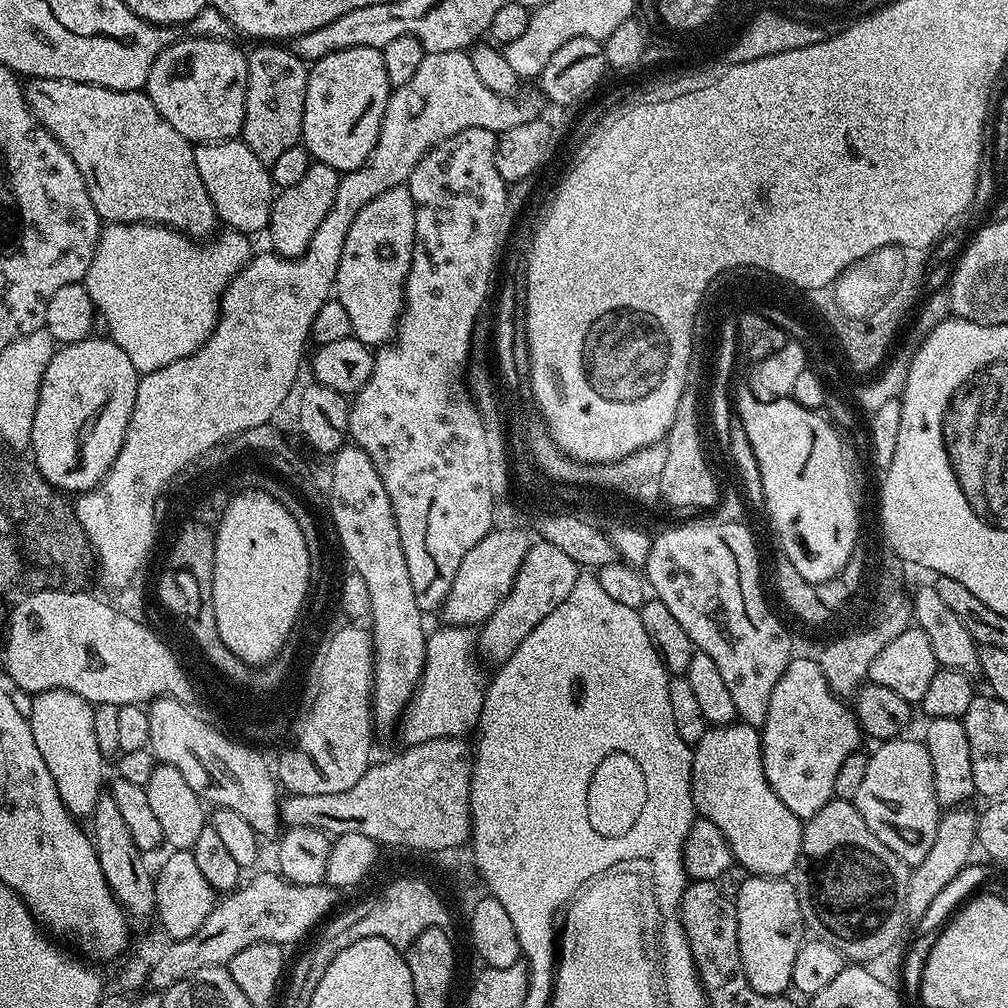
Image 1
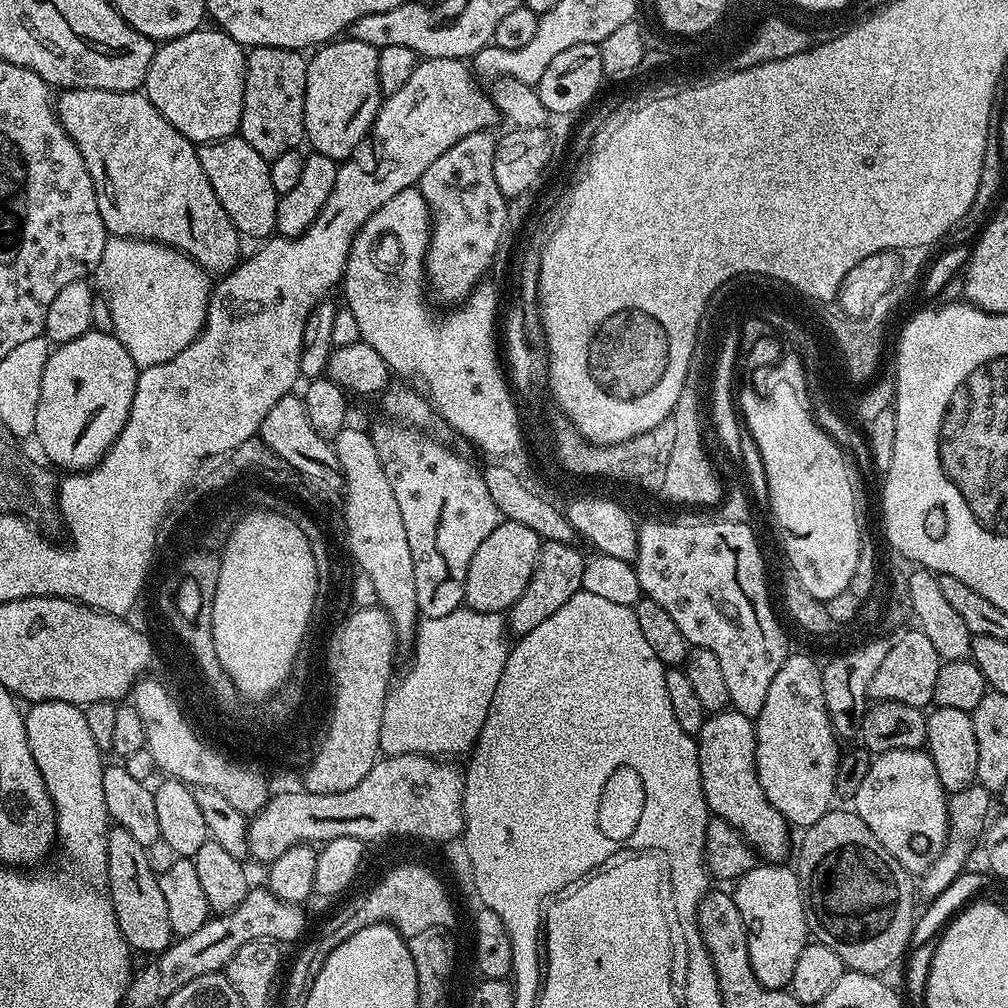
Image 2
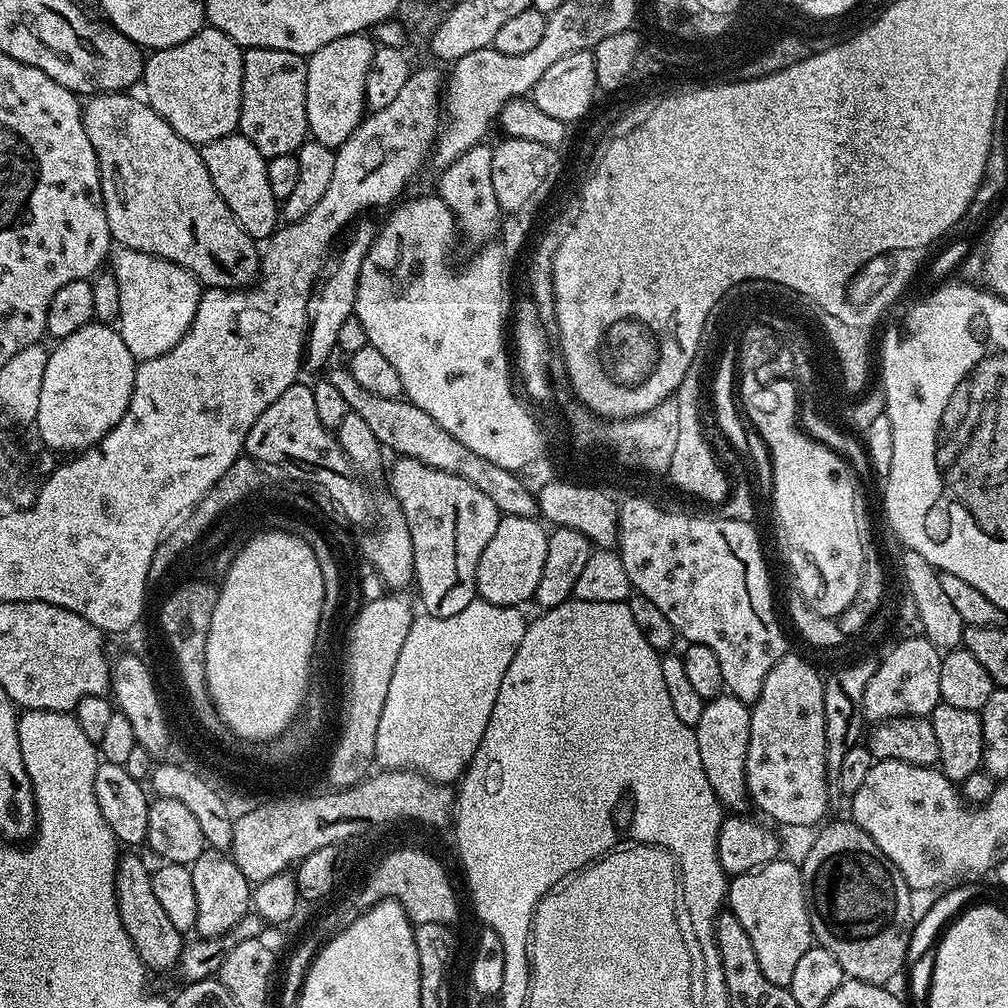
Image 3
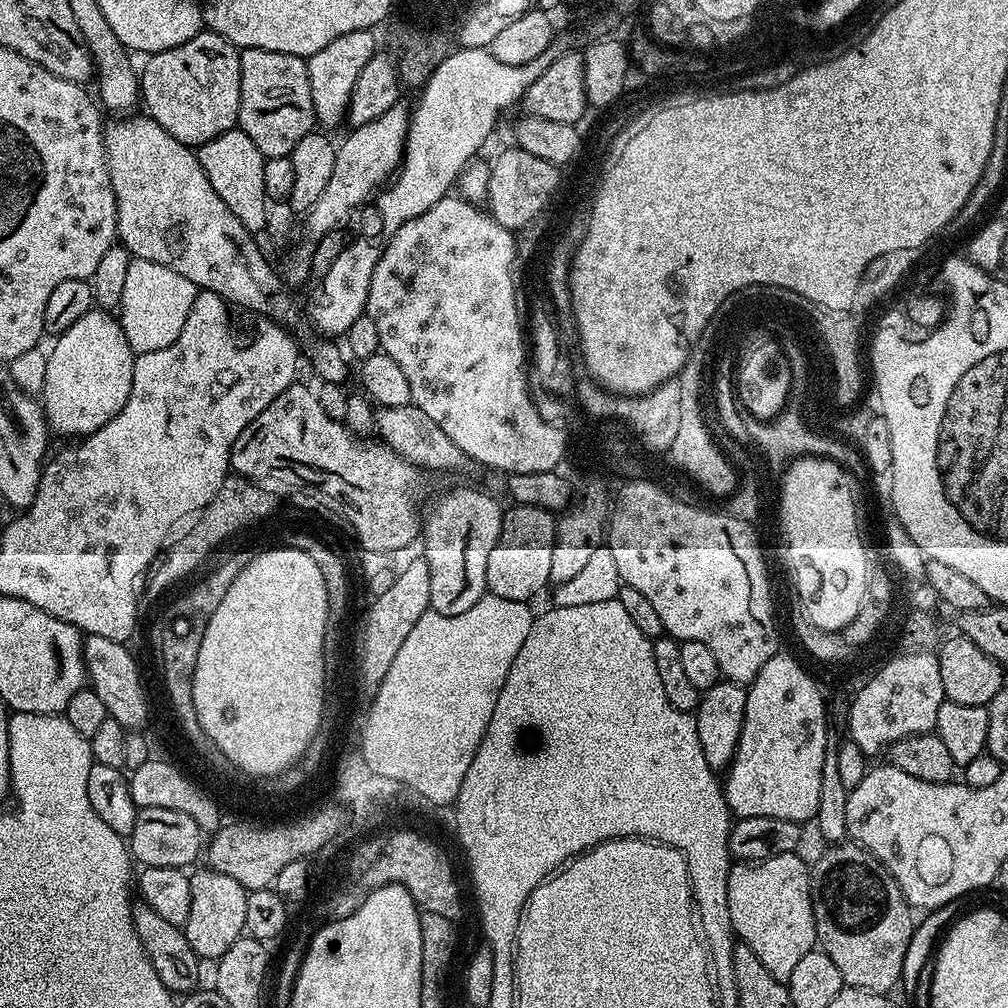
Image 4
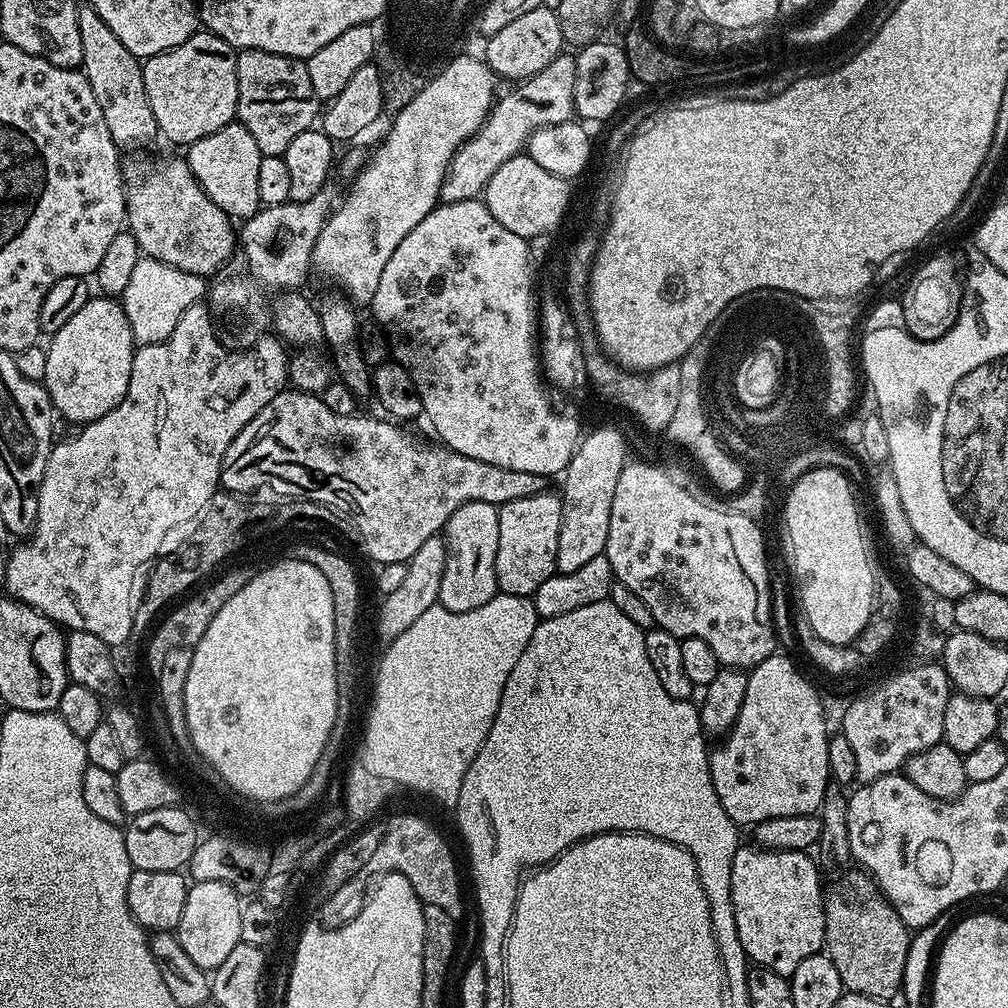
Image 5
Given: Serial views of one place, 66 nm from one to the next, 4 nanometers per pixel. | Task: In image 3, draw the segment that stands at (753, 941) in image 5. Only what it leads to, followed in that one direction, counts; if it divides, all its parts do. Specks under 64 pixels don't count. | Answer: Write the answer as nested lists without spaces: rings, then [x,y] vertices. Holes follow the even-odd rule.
[[[784,859],[771,860],[753,872],[731,877],[728,881],[726,908],[736,915],[738,922],[742,922],[742,930],[750,934],[762,974],[766,974],[774,986],[787,988],[802,954],[814,946],[814,937],[808,913],[810,896],[804,886],[801,869],[796,869]]]

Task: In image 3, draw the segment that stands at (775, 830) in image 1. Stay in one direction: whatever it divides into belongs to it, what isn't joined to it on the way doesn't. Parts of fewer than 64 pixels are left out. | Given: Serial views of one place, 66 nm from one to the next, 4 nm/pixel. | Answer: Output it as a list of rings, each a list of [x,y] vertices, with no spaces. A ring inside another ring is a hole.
[[[721,694],[705,703],[702,718],[698,718],[695,726],[698,750],[702,754],[702,770],[706,770],[706,778],[710,778],[714,794],[728,810],[740,810],[743,804],[749,803],[746,750],[750,742],[751,717],[749,705],[733,696]]]

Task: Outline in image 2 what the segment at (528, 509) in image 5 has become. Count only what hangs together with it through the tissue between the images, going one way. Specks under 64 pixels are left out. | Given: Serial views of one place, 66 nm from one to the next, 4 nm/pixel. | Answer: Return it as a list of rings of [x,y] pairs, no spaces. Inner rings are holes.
[[[504,520],[494,530],[490,530],[490,538],[486,538],[486,542],[474,550],[474,558],[470,558],[464,604],[475,612],[507,613],[514,602],[522,598],[522,590],[526,590],[534,574],[541,543],[540,536],[527,526],[522,526],[522,522]]]

